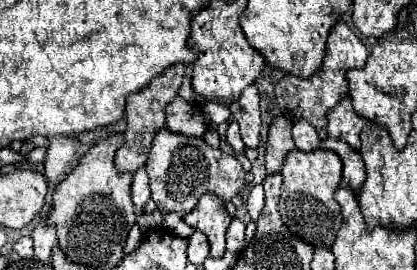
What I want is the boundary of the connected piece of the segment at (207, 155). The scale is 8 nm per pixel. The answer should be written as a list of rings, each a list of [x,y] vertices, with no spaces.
[[[162,128],[154,136],[146,160],[146,170],[150,176],[152,200],[156,202],[158,210],[162,214],[176,212],[180,216],[186,216],[204,192],[214,192],[222,202],[232,200],[244,184],[246,176],[242,164],[234,156],[210,148],[202,138],[174,134],[168,128]]]

